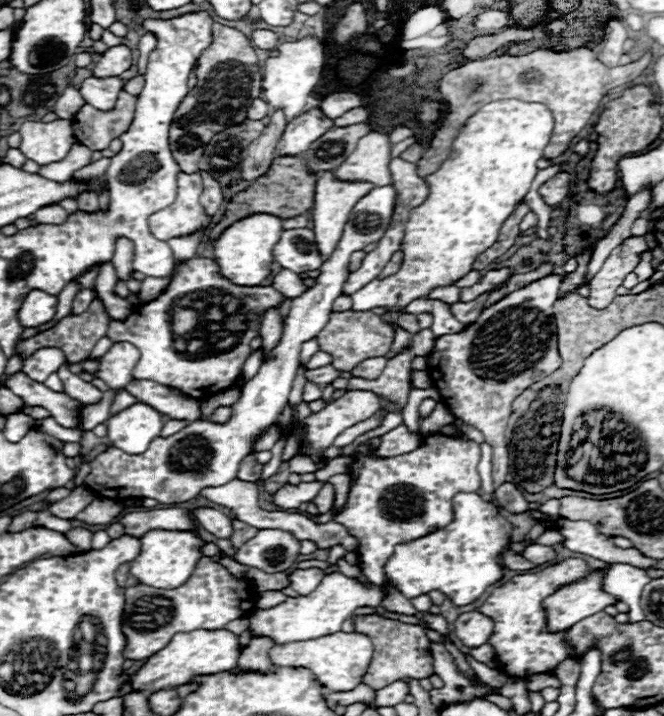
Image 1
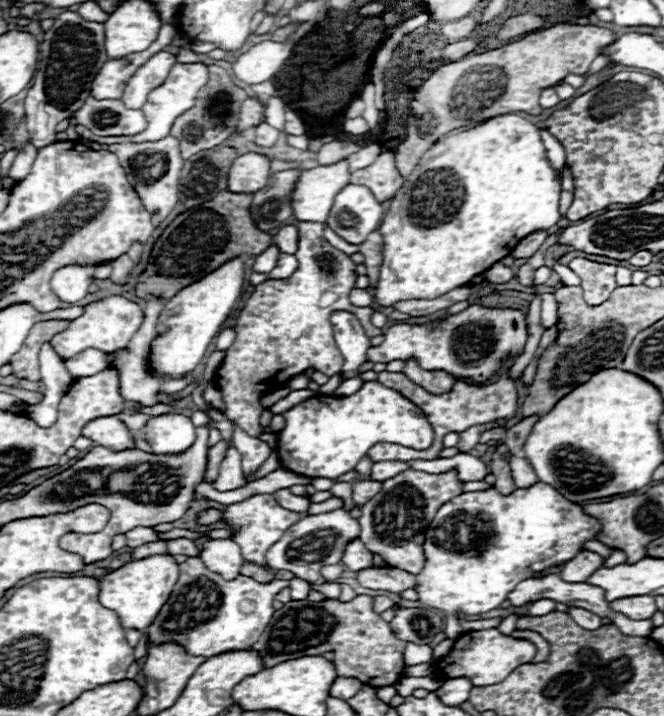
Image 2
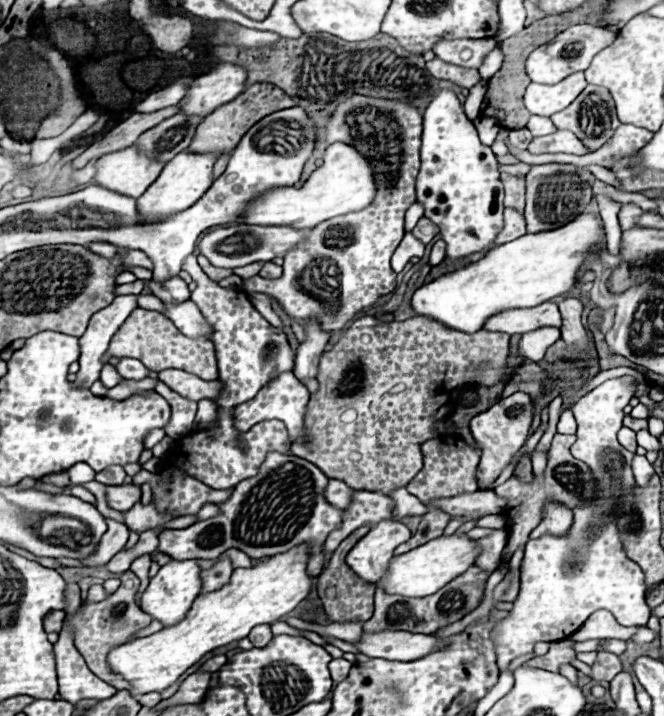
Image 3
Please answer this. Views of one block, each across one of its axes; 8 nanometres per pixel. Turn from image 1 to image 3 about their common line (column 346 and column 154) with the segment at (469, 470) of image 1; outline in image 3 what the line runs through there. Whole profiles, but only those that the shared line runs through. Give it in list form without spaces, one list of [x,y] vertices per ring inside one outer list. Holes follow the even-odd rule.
[[[152,500],[150,504],[146,504],[146,506],[144,506],[142,502],[136,502],[130,510],[122,512],[122,516],[124,516],[124,524],[126,524],[130,530],[138,532],[138,534],[142,534],[142,532],[146,532],[146,530],[160,528],[160,526],[164,526],[166,522],[170,522],[170,520],[176,518],[176,516],[172,516],[172,514],[158,512],[156,506],[154,506],[154,500]]]

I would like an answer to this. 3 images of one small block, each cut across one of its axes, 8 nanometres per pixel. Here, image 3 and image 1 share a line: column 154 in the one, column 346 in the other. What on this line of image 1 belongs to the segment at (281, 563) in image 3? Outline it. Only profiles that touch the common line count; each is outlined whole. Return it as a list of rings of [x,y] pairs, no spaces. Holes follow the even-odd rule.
[[[336,632],[336,634],[320,636],[314,640],[290,642],[284,646],[276,644],[270,650],[270,662],[276,666],[304,666],[320,678],[320,684],[324,688],[332,692],[348,692],[348,690],[354,690],[362,682],[362,676],[372,660],[372,654],[374,654],[374,646],[366,634]]]

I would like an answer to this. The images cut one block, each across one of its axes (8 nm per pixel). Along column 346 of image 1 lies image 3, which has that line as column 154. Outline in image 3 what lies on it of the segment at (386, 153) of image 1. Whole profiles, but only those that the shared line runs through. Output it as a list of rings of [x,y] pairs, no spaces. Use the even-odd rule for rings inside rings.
[[[128,146],[118,152],[104,154],[96,168],[94,184],[138,198],[158,178],[164,162],[150,158],[144,150],[138,150],[138,146]]]

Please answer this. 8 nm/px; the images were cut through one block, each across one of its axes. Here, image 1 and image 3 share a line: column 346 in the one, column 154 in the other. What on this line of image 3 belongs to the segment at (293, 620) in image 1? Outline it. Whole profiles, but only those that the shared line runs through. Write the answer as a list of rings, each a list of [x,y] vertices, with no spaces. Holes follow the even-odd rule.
[[[170,560],[160,568],[160,572],[150,580],[146,592],[142,594],[142,610],[164,626],[172,626],[186,616],[190,604],[200,594],[200,566],[198,560]]]

